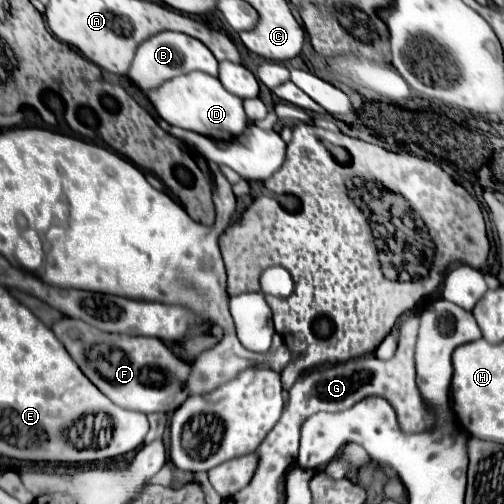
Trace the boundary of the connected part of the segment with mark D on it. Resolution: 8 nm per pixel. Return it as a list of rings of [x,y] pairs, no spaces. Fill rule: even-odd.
[[[192,71],[164,81],[160,87],[148,91],[148,99],[166,123],[206,135],[214,141],[232,141],[248,127],[248,117],[244,113],[242,99],[230,95],[216,77],[206,75],[202,71]]]

